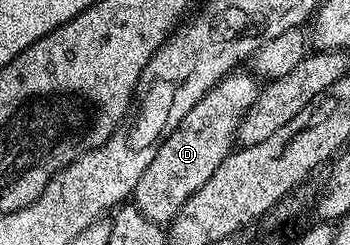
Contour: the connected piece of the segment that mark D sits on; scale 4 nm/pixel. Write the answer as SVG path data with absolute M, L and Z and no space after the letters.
M250 72L240 73L218 81L185 115L183 122L164 139L157 155L153 155L153 163L145 167L145 175L141 175L135 188L133 203L149 219L170 223L181 211L184 203L233 152L239 124L243 122L245 114L255 106L261 94L260 82Z

